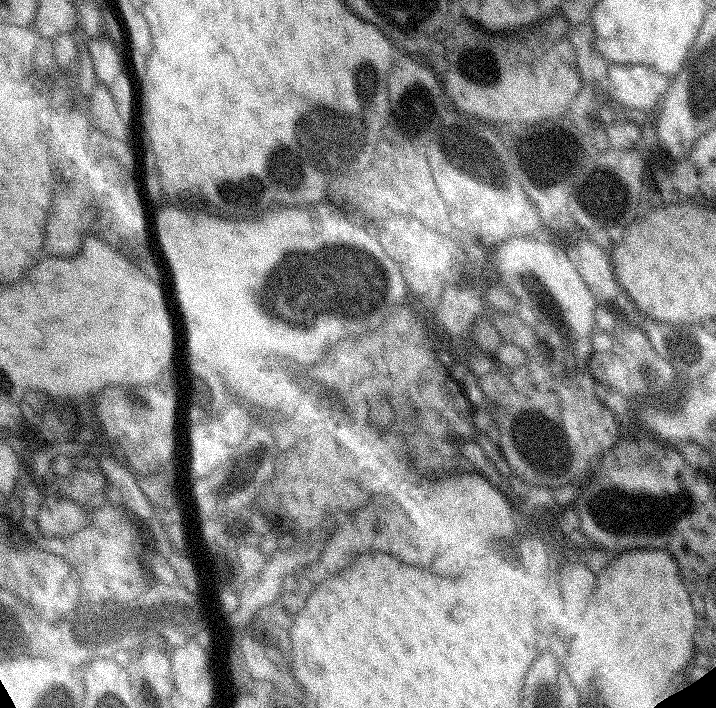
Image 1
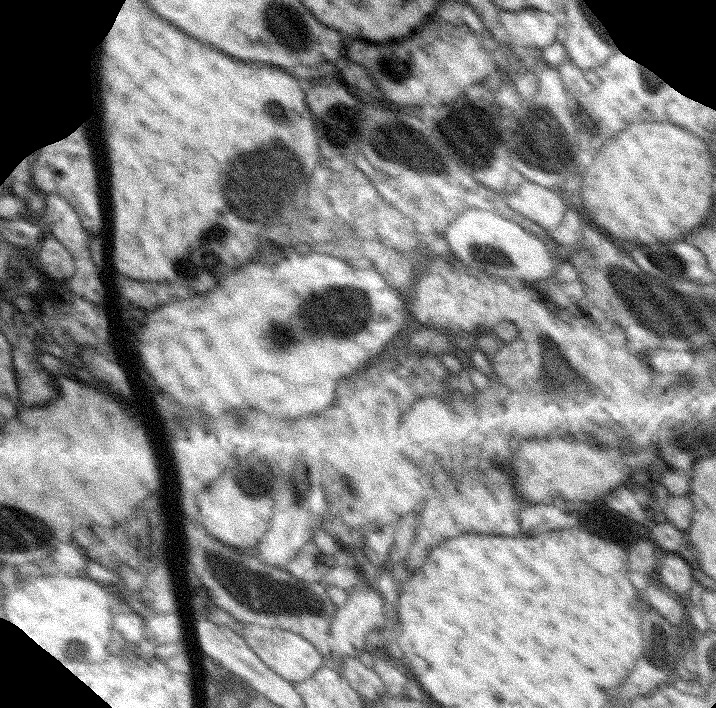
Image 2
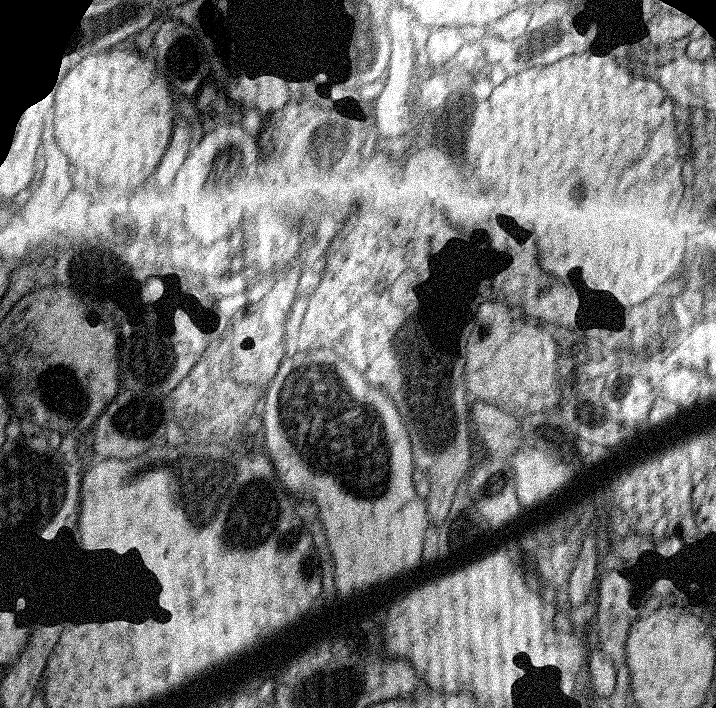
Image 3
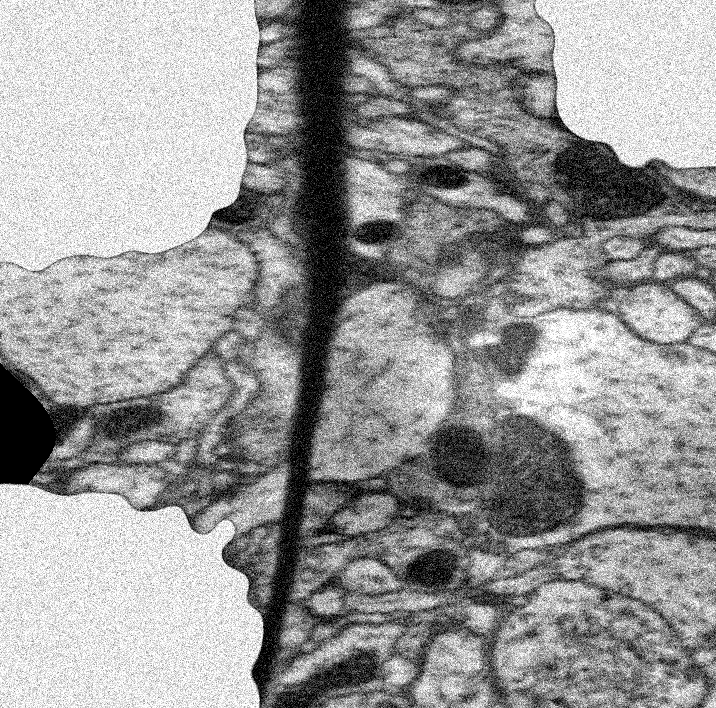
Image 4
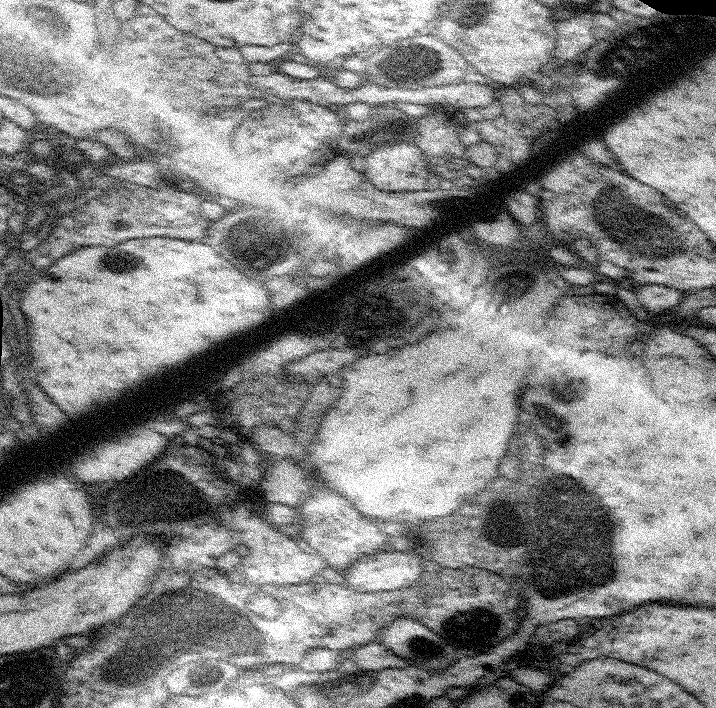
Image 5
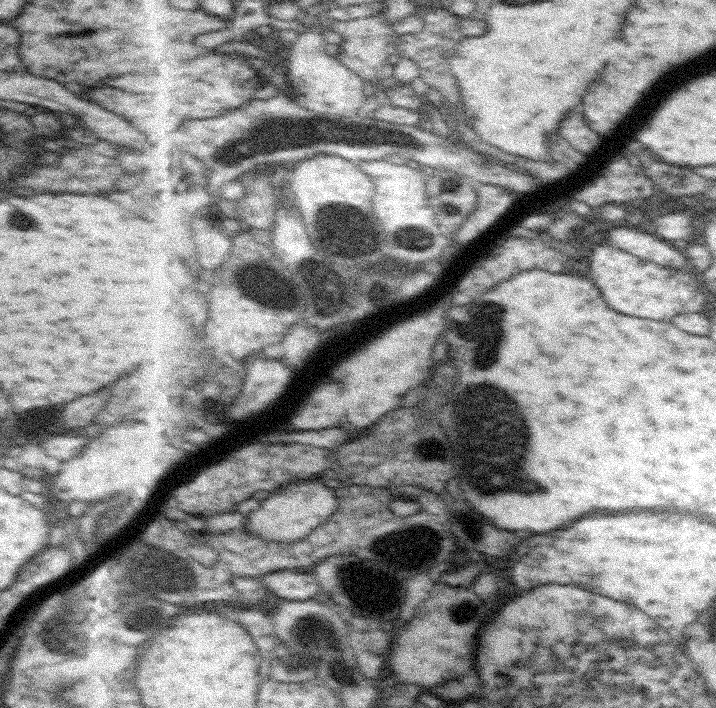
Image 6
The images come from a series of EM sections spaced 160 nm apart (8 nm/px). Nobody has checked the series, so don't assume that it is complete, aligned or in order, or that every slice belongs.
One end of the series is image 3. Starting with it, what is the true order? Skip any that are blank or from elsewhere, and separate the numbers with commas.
3, 1, 2, 6, 5, 4

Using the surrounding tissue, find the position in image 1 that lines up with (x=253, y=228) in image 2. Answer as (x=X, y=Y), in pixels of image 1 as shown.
(x=314, y=176)

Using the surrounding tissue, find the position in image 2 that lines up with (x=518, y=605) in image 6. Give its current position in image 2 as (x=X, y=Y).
(x=366, y=39)

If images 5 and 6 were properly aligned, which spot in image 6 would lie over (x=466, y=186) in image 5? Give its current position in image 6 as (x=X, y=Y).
(x=395, y=115)

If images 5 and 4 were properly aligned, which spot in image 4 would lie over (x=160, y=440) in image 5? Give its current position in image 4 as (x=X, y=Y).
(x=179, y=469)

